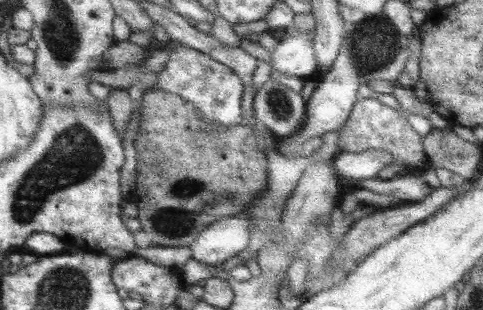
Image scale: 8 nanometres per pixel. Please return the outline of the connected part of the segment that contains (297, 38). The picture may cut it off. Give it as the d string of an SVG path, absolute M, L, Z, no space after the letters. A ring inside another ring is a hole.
M306 32L286 37L271 51L272 68L279 74L305 79L317 75L319 69L313 39Z

